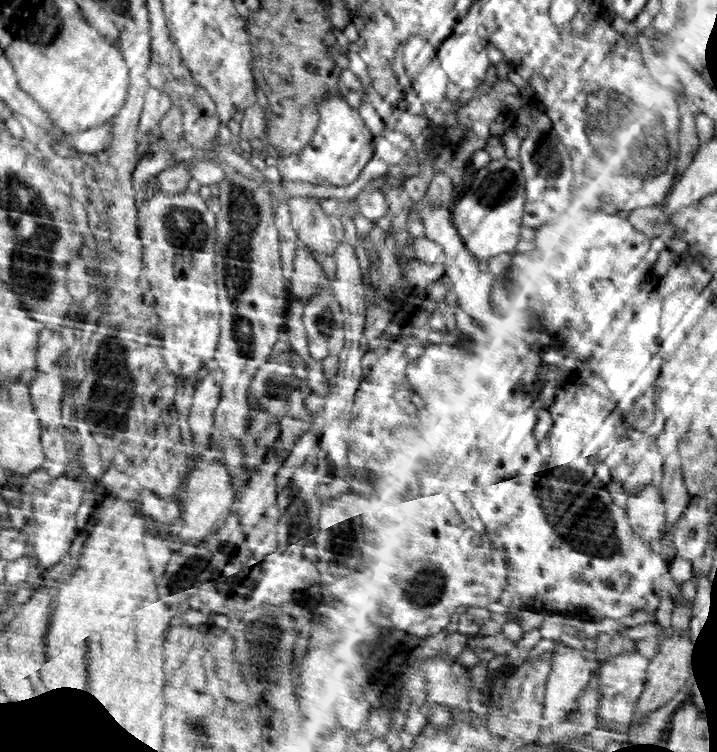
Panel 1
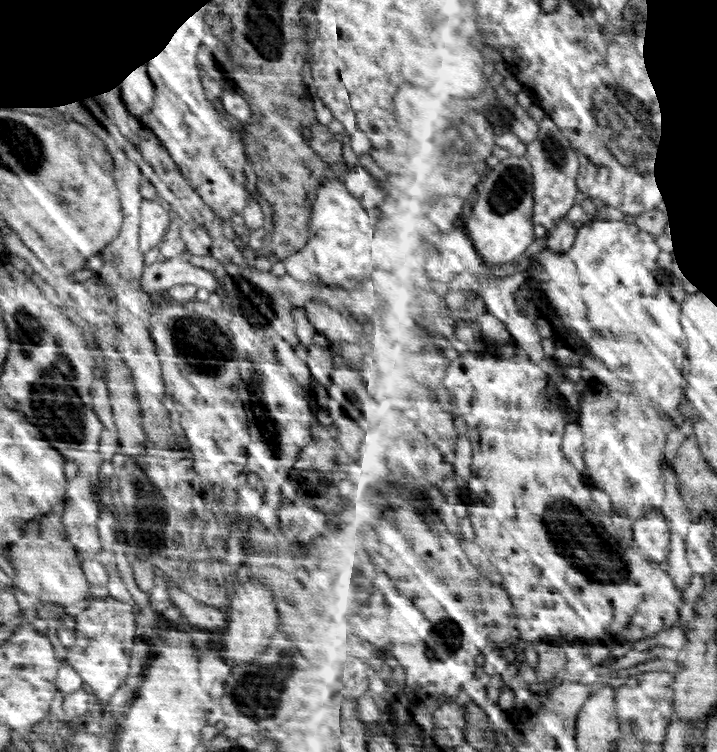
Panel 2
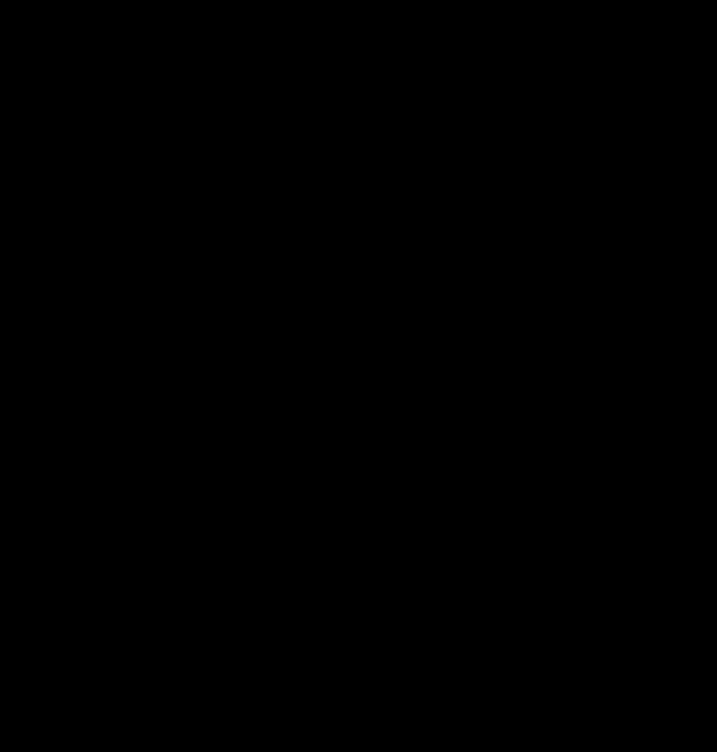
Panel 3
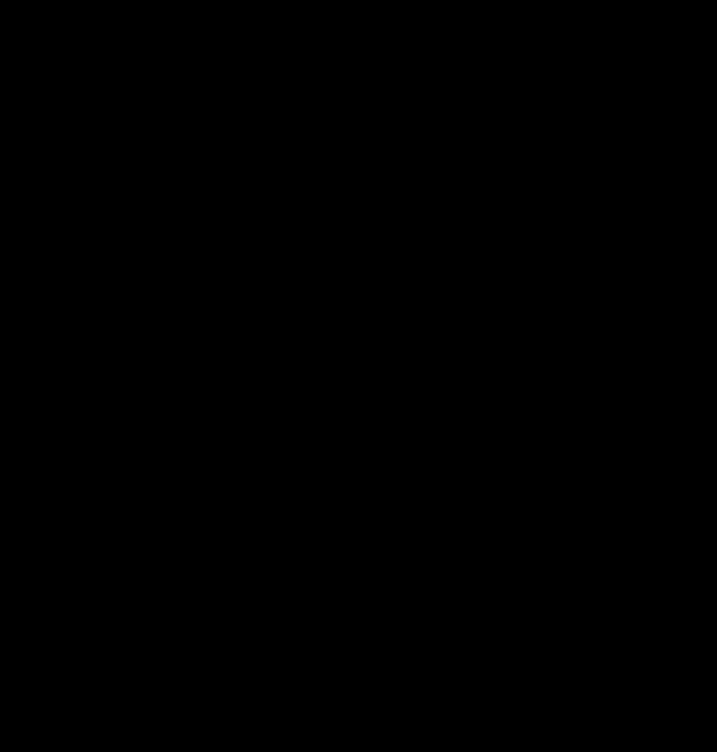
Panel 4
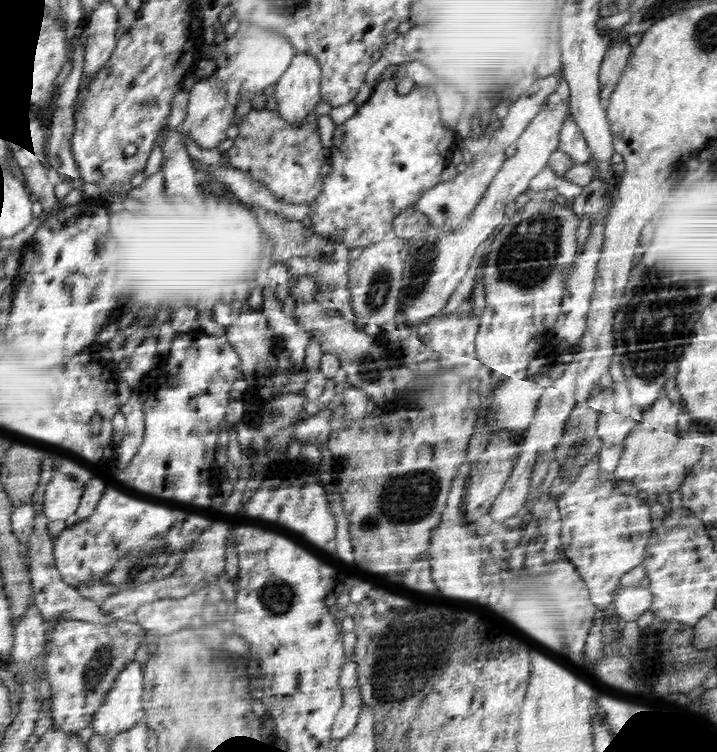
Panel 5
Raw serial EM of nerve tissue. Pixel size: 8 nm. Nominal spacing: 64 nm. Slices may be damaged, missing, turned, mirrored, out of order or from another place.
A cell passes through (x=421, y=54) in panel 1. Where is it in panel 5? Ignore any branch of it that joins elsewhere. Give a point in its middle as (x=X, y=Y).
(x=298, y=88)

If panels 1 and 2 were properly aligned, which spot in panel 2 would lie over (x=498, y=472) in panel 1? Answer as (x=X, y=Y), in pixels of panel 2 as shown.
(x=538, y=492)

